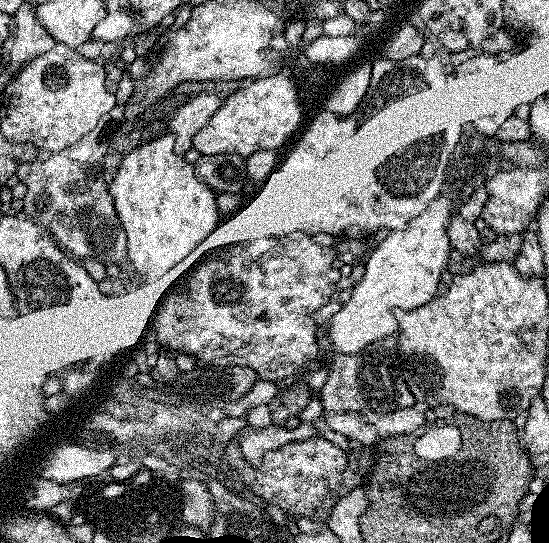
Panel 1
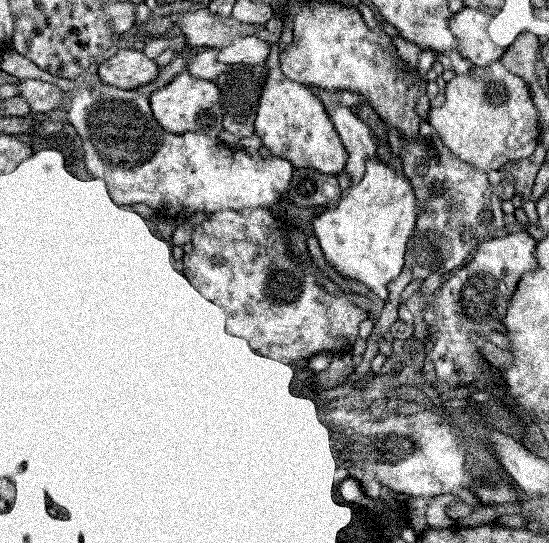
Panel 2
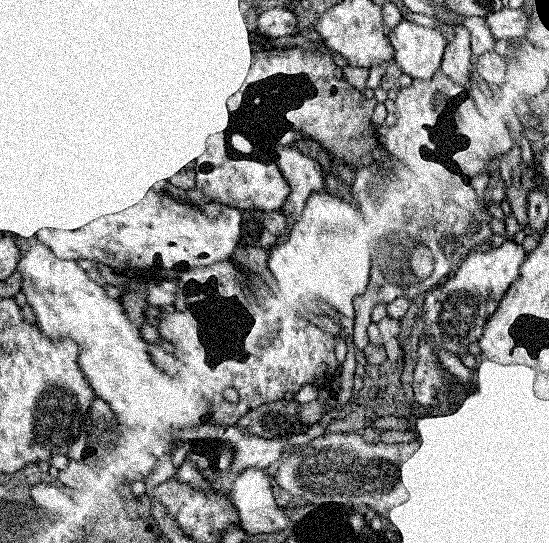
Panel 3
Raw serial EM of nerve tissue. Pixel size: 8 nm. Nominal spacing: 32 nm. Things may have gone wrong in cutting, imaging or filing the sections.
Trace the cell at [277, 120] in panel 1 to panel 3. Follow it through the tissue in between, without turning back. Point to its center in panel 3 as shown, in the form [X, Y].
[229, 170]

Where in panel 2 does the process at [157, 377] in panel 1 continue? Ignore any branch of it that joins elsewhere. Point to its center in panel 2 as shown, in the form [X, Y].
[330, 378]

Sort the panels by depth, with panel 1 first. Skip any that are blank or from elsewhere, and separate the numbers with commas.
1, 2, 3

